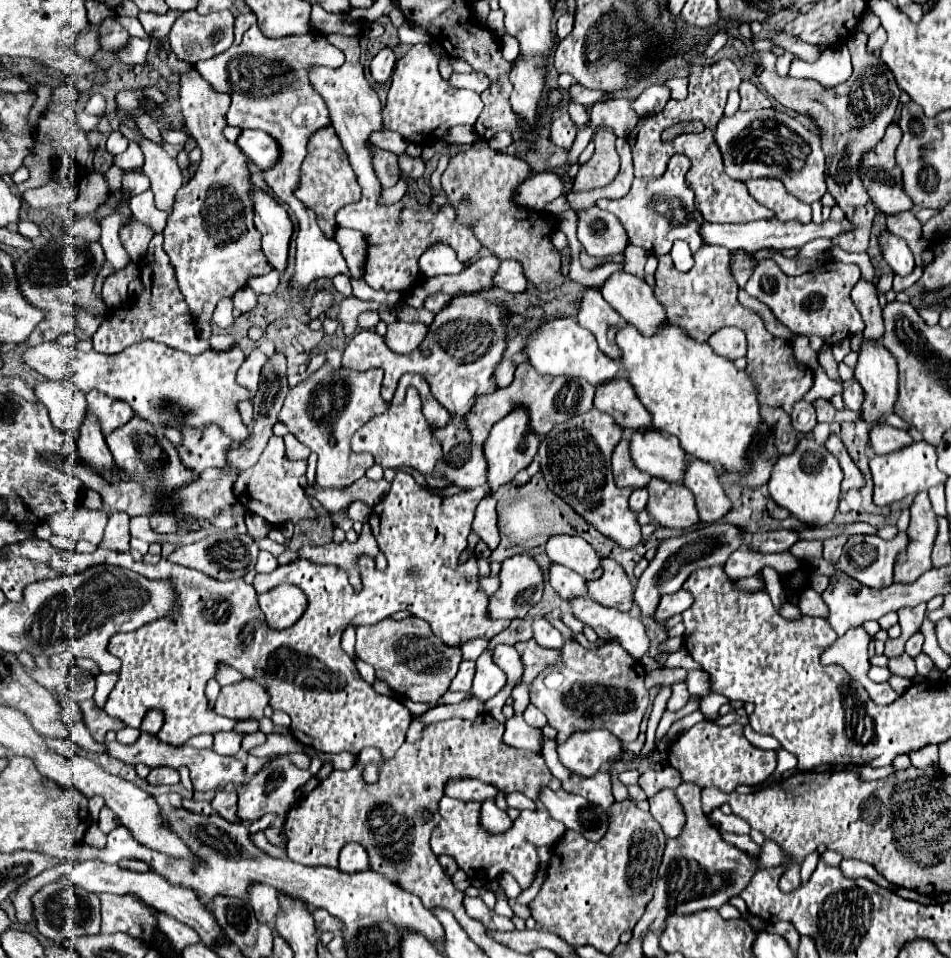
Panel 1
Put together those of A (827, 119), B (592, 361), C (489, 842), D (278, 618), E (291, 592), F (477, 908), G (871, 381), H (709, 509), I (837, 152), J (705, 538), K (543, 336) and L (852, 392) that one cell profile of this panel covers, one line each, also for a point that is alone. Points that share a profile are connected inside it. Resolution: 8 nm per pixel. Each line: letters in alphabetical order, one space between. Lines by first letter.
A I
B K
C
D E
F
G
H
J
L

